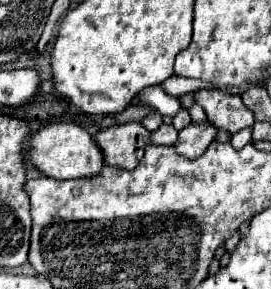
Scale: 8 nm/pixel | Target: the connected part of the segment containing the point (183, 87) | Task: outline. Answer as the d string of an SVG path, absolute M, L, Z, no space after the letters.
M171 76L167 78L161 88L167 92L167 94L173 94L173 96L179 96L179 94L187 94L187 92L197 92L201 88L207 88L205 82L201 80L187 80L187 78L179 78L179 76Z

